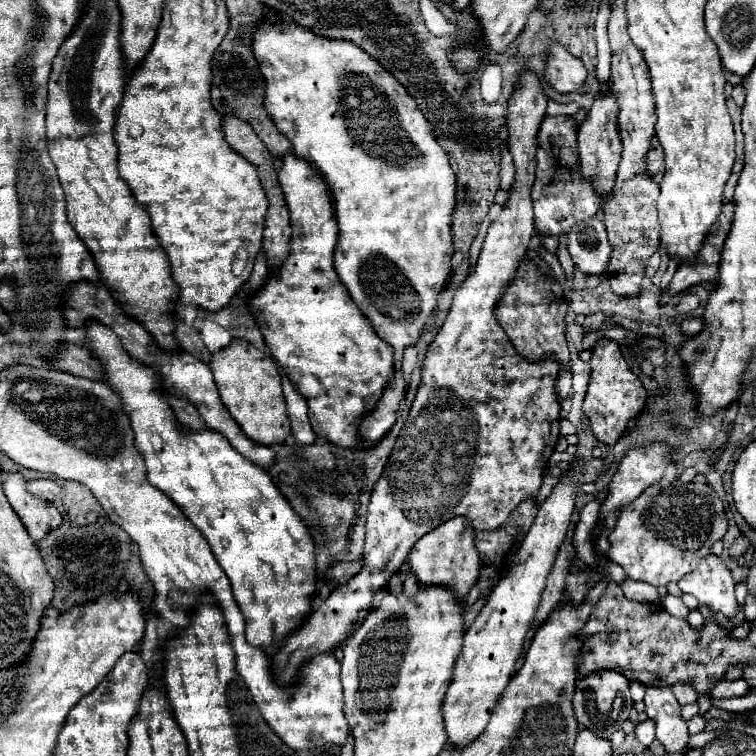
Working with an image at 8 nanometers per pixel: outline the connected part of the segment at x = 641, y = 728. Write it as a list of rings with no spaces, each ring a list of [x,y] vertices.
[[[653,720],[639,722],[639,724],[635,726],[635,736],[637,736],[637,740],[639,740],[643,746],[649,746],[649,744],[655,740],[655,722],[653,722]]]

